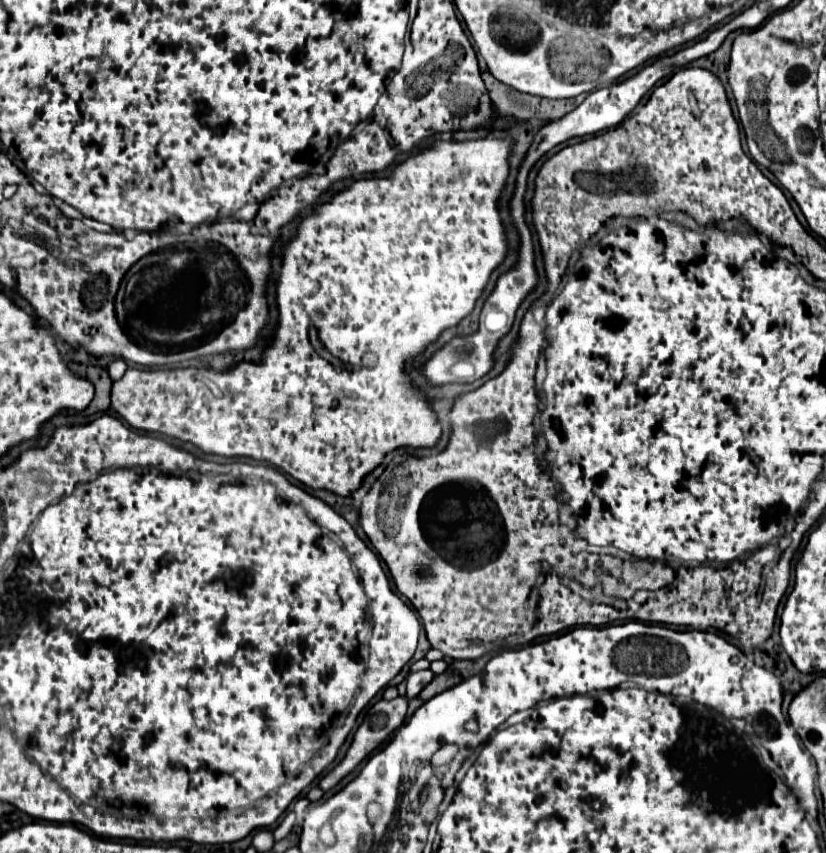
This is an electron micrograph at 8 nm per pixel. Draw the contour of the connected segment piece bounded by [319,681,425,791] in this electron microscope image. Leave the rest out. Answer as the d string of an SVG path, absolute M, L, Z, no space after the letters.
M409 681L409 685L407 685L407 695L401 695L401 697L397 697L397 699L393 699L393 701L387 701L387 699L379 699L373 707L369 707L369 711L365 713L365 719L363 719L363 723L359 725L359 729L357 729L357 733L353 735L353 741L351 741L351 747L347 749L347 755L345 755L345 759L337 765L337 767L333 767L331 769L331 773L327 773L321 781L319 781L319 789L321 791L329 791L331 787L335 787L347 773L351 773L371 751L375 751L393 731L397 731L401 725L403 725L403 721L405 721L405 715L407 715L407 705L409 705L409 701L413 699L413 697L417 697L419 695L419 691L423 689L425 685L411 685L411 681Z

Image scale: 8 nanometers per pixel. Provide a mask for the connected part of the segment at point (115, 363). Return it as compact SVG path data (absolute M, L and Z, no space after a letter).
M114 359L108 367L110 378L115 381L120 379L127 370L127 364L123 359Z

